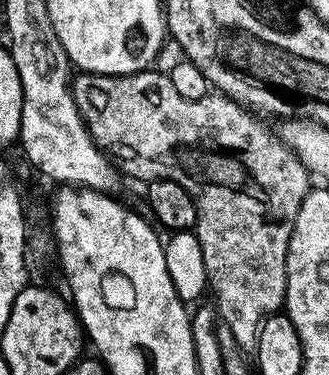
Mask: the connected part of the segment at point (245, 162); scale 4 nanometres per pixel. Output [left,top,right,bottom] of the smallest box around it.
[71,70,309,354]

